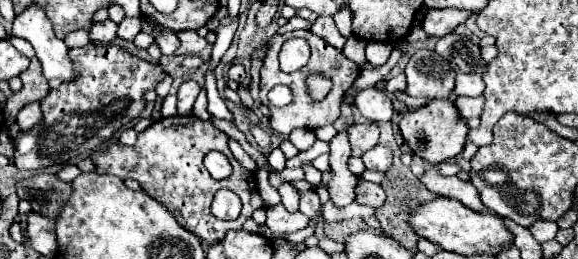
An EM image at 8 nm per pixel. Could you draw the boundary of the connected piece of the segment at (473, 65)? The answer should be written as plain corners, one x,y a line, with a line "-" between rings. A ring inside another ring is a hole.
455,32
439,38
435,46
437,54
449,58
451,68
455,70
455,96
481,96
485,90
483,74
487,62
481,58
481,48
469,38
463,38

